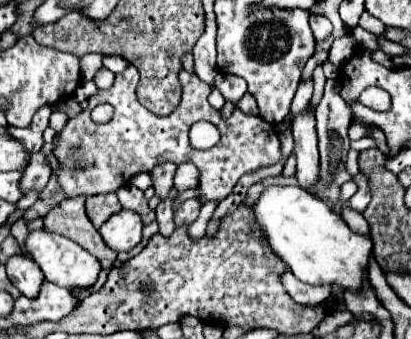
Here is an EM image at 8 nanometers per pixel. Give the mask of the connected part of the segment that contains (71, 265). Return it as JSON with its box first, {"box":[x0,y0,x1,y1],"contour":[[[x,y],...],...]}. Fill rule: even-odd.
{"box":[25,227,99,287],"contour":[[[45,227],[41,229],[31,229],[27,239],[25,239],[25,249],[27,253],[31,255],[31,259],[41,267],[43,275],[47,281],[53,281],[61,287],[93,287],[97,277],[99,277],[99,261],[87,253],[81,245],[77,245],[75,241],[63,237],[63,235],[57,235],[55,231],[49,231]]]}

